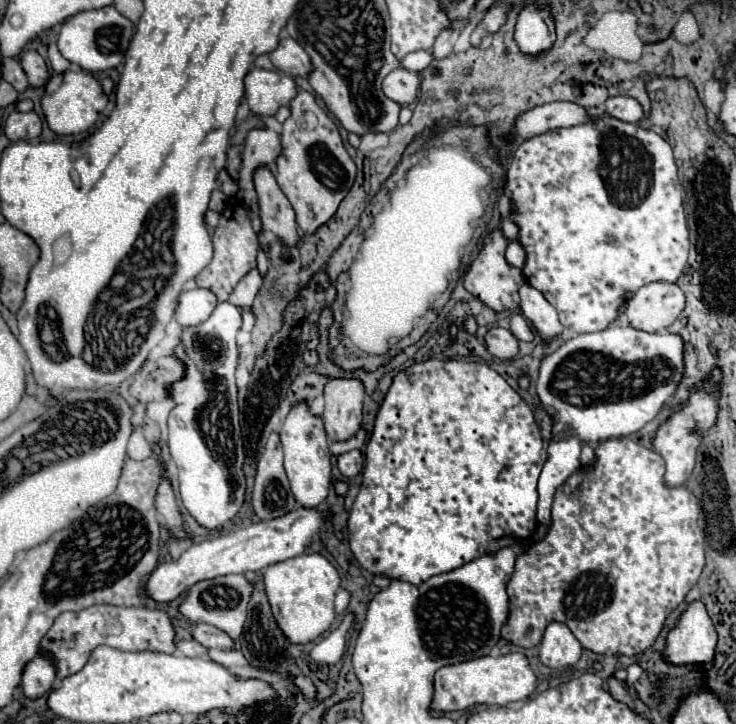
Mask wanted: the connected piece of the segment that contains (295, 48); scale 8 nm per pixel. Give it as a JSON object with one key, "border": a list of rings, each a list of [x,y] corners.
{"border":[[[290,38],[280,40],[278,48],[272,50],[268,56],[278,70],[282,70],[290,76],[308,76],[310,74],[310,58],[306,56],[306,50]]]}

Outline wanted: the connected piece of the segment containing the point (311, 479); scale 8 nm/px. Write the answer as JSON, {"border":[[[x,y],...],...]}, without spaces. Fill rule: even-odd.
{"border":[[[306,400],[294,404],[292,410],[288,412],[280,430],[280,444],[284,450],[284,468],[296,500],[306,508],[316,508],[328,496],[332,462],[330,462],[329,440],[324,432],[324,424],[318,416],[310,412]]]}

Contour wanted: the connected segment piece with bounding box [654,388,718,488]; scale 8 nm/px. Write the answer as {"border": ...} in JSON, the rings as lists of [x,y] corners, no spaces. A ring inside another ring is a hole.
{"border":[[[700,388],[700,390],[690,394],[690,402],[688,402],[686,408],[672,414],[660,426],[660,430],[654,438],[654,448],[666,462],[664,484],[668,488],[684,486],[688,482],[688,478],[692,474],[692,468],[694,468],[694,456],[696,456],[696,448],[700,444],[700,436],[702,436],[704,430],[708,430],[716,422],[716,412],[718,412],[718,396],[712,396],[712,394],[708,394]]]}

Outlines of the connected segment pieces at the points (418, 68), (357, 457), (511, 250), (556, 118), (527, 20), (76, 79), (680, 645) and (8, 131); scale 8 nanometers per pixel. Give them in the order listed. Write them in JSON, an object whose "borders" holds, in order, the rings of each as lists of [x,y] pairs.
{"borders":[[[[416,50],[416,52],[406,54],[406,56],[400,60],[400,68],[410,70],[410,72],[422,72],[430,62],[432,62],[432,60],[430,60],[430,52],[428,52],[428,50]]],[[[350,450],[350,452],[338,456],[338,470],[346,478],[356,476],[362,470],[362,466],[364,466],[364,458],[362,458],[360,450]]],[[[512,240],[512,242],[508,244],[504,256],[506,256],[506,262],[512,264],[512,266],[516,266],[516,268],[522,268],[524,258],[526,258],[526,254],[522,252],[522,246],[520,246],[516,240]]],[[[550,102],[526,112],[526,116],[518,120],[516,134],[526,140],[526,136],[538,136],[550,128],[578,126],[590,120],[592,116],[588,116],[588,112],[574,102]]],[[[528,4],[518,16],[514,40],[522,52],[530,52],[532,56],[542,52],[542,48],[550,48],[554,42],[554,20],[550,20],[550,10]]],[[[68,70],[52,76],[46,84],[46,92],[42,98],[42,110],[46,122],[56,134],[78,134],[90,130],[106,104],[108,104],[108,96],[104,94],[100,82],[90,72],[84,70],[80,72]]],[[[692,602],[682,614],[678,626],[670,630],[664,654],[674,664],[702,662],[710,668],[718,634],[702,602]]],[[[10,112],[4,134],[8,136],[10,142],[14,140],[36,140],[42,132],[42,120],[36,112]]]]}

